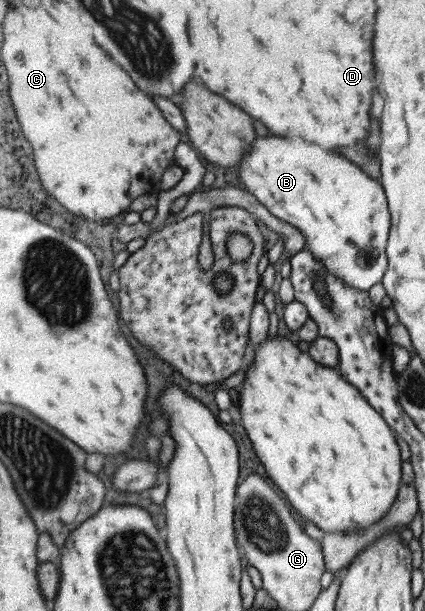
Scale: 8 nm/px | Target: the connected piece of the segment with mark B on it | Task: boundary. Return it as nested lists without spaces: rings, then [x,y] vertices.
[[[269,133],[269,136],[256,136],[251,146],[247,149],[246,157],[236,166],[238,181],[241,187],[247,192],[250,192],[268,211],[276,218],[282,221],[287,221],[292,227],[302,231],[306,240],[305,248],[308,248],[321,265],[321,270],[329,276],[328,273],[334,273],[334,277],[341,279],[346,287],[358,289],[368,293],[370,288],[376,283],[381,283],[383,275],[387,270],[386,246],[391,226],[391,215],[388,209],[387,197],[383,190],[379,179],[373,179],[366,174],[360,166],[354,165],[352,161],[348,161],[343,155],[332,153],[328,149],[323,149],[320,145],[314,145],[314,142],[308,142],[302,138],[285,138],[276,134]]]

